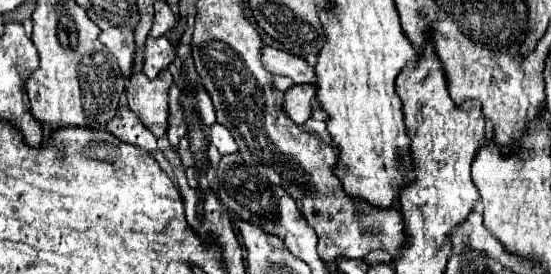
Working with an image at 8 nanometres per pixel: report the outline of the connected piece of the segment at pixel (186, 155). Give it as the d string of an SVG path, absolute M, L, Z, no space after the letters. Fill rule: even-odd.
M188 137L180 139L178 155L180 155L180 159L182 159L182 165L184 165L186 169L194 169L194 155L192 155L192 151L190 151L190 141L188 141Z

